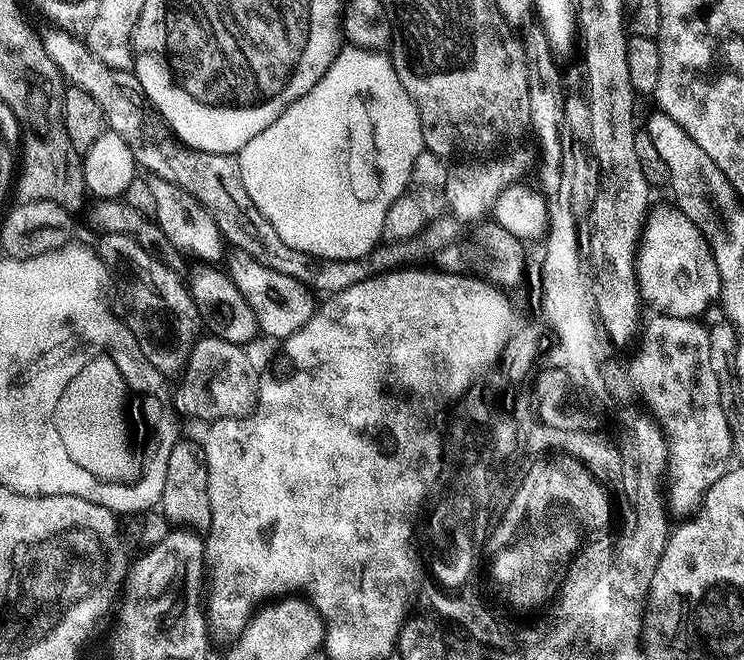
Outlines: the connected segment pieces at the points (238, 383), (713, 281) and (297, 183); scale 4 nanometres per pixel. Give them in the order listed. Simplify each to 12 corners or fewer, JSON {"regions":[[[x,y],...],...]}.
{"regions":[[[197,339],[179,377],[179,411],[203,422],[256,409],[245,349]],[[649,209],[636,274],[643,301],[697,319],[721,275],[696,224]],[[341,47],[238,153],[290,247],[366,257],[425,151],[384,52]]]}

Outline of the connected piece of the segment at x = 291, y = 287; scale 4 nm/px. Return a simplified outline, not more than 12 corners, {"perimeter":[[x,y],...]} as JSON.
{"perimeter":[[238,248],[226,271],[259,331],[283,342],[316,311],[313,293]]}

